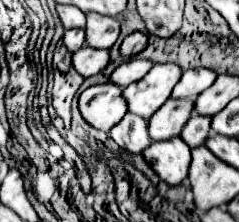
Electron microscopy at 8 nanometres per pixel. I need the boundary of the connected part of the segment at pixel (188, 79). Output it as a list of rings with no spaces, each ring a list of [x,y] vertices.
[[[193,69],[193,71],[185,71],[179,79],[179,83],[175,85],[171,99],[187,99],[187,101],[195,101],[195,97],[205,91],[207,87],[211,87],[211,83],[215,81],[215,73],[209,73],[209,69]]]

